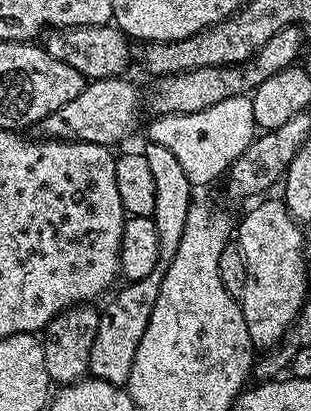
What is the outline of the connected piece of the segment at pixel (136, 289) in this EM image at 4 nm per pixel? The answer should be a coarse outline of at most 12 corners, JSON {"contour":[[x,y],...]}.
{"contour":[[148,142],[158,262],[100,312],[89,373],[127,385],[138,342],[178,250],[194,186]]}

